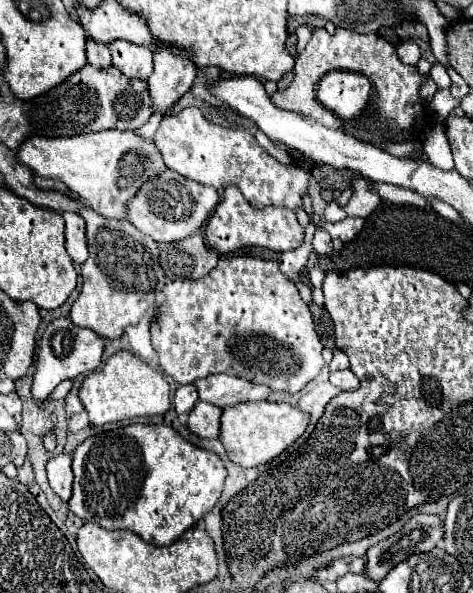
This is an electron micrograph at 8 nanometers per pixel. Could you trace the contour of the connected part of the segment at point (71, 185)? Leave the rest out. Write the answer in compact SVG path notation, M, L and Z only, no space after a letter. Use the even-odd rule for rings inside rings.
M98 131L78 137L30 137L16 153L18 161L28 165L36 175L62 181L70 191L104 217L124 219L130 199L136 197L142 185L164 173L166 163L154 141L140 137L134 131Z

